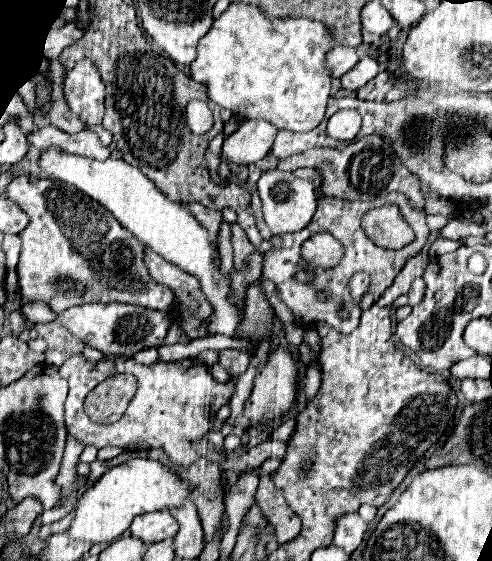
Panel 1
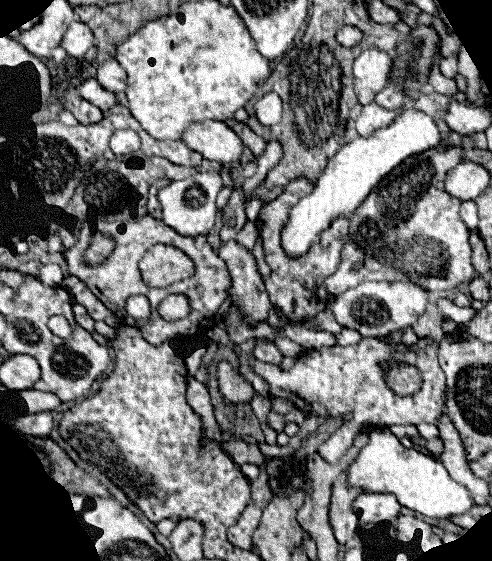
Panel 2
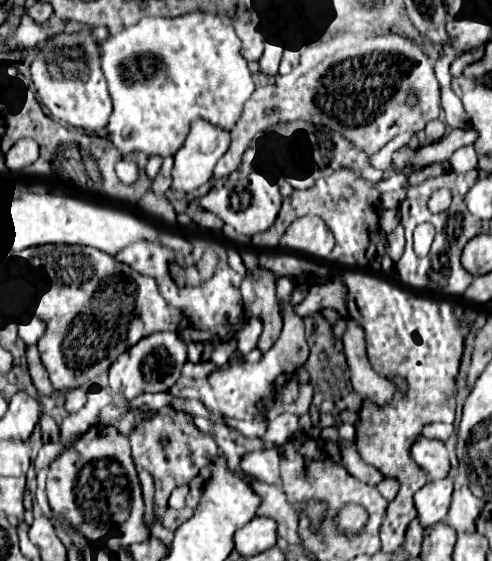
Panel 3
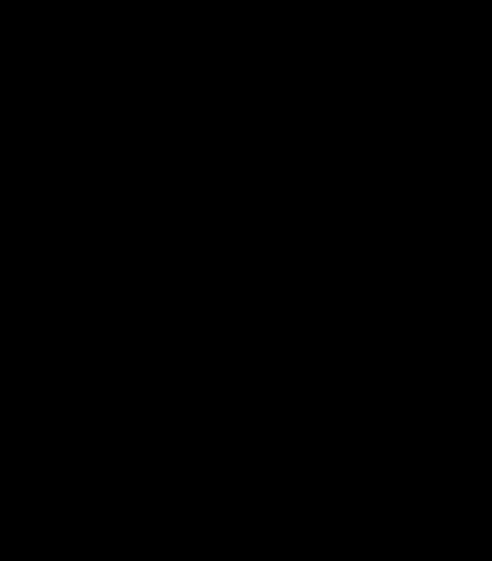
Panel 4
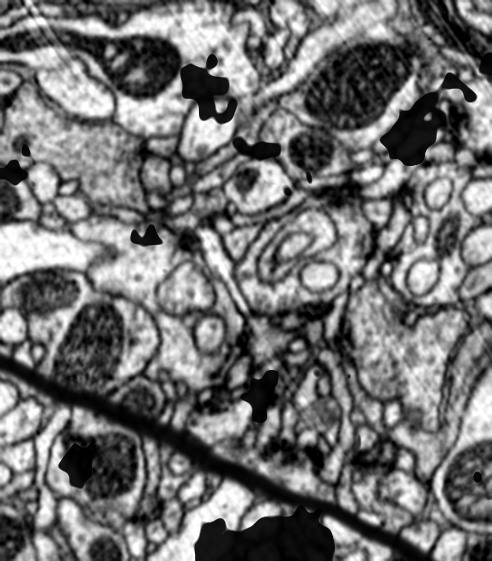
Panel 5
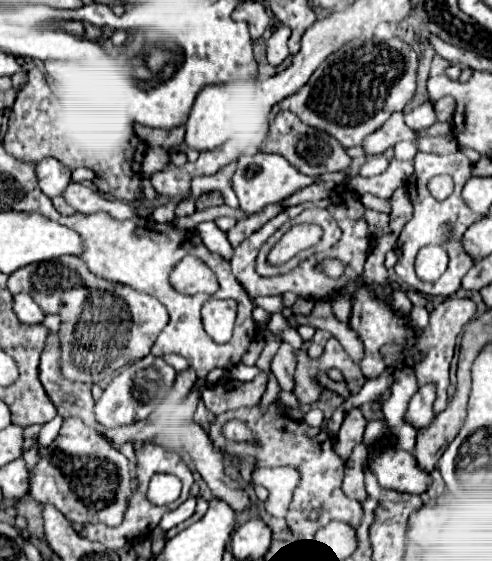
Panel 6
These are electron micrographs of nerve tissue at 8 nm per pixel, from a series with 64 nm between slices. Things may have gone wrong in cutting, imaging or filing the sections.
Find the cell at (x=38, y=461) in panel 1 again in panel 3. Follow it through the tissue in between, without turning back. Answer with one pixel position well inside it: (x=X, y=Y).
(x=94, y=484)

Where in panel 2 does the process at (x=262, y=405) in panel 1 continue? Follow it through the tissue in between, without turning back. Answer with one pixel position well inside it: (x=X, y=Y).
(x=235, y=389)

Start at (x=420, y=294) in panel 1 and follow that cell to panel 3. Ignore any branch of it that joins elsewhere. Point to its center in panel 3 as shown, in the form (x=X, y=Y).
(x=395, y=246)

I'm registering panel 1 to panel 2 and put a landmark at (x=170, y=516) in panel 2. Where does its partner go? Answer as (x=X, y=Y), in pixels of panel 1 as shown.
(x=357, y=502)

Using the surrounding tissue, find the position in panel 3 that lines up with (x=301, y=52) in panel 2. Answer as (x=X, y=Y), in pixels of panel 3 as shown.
(x=72, y=140)

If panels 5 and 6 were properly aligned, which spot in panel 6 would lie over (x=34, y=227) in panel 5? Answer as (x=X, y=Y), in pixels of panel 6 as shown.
(x=38, y=220)

